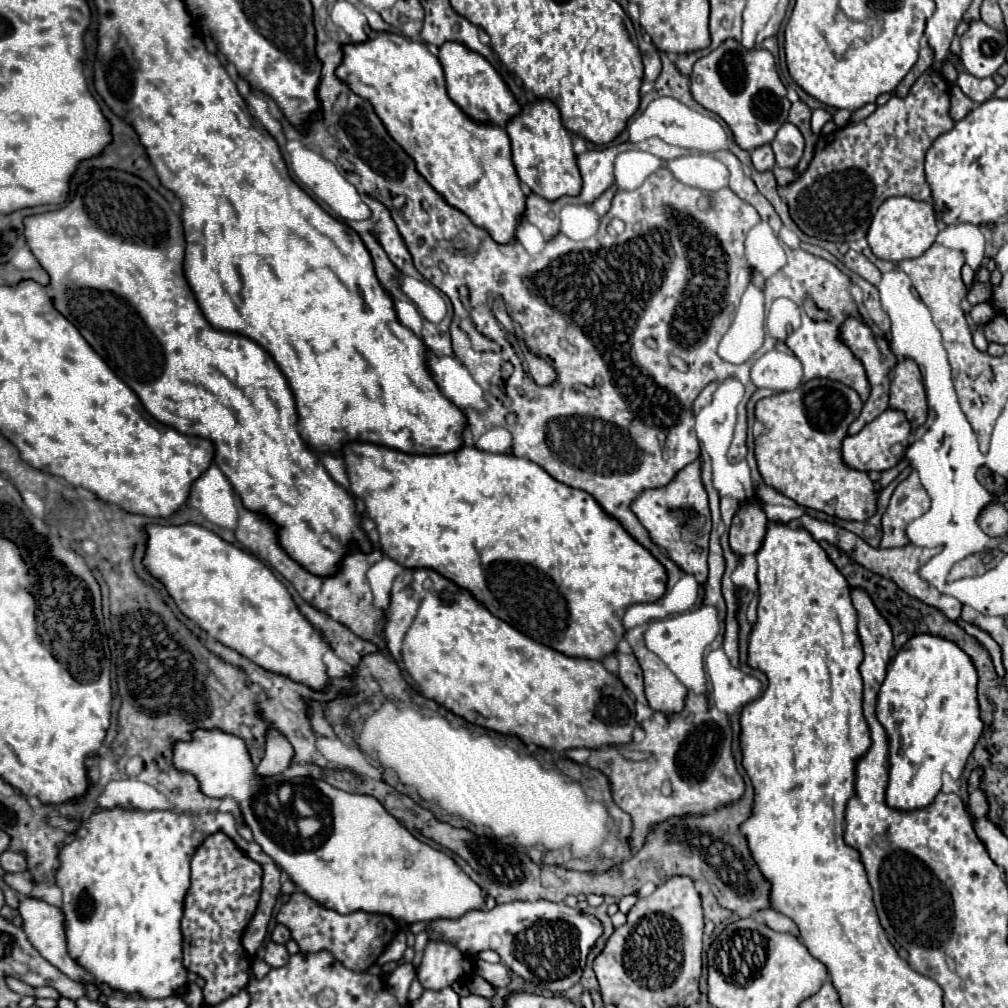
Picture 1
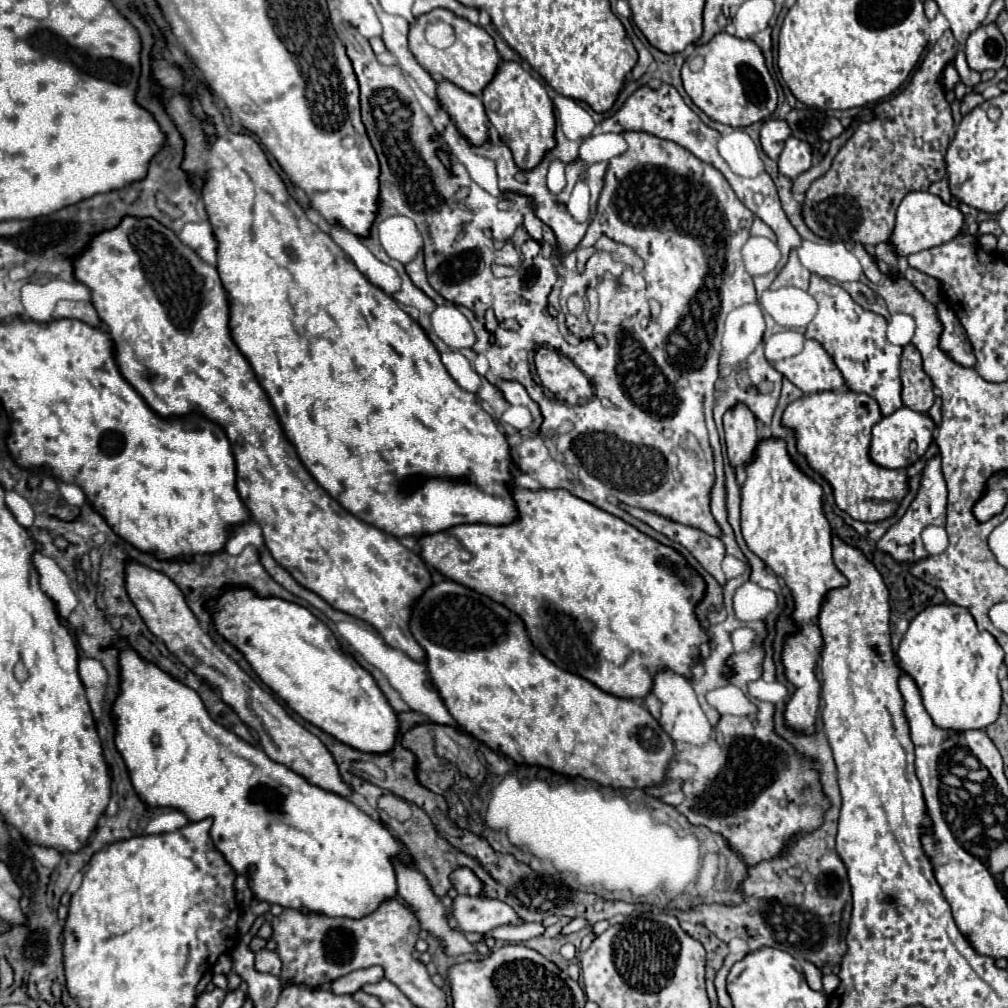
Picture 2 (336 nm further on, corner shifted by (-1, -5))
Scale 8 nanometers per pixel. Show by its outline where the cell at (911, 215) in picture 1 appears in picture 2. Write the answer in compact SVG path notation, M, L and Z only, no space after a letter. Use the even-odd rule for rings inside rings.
M913 191L909 193L899 209L897 209L897 223L895 223L895 231L891 235L891 243L897 249L897 255L911 255L923 249L931 249L943 243L949 243L953 237L957 237L961 233L963 227L963 213L949 205L943 203L943 199L939 195L931 195L927 191Z

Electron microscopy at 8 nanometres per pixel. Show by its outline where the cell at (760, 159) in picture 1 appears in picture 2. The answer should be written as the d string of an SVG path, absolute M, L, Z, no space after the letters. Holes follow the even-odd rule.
M783 119L763 121L763 125L761 125L761 147L763 147L763 151L771 159L777 159L781 149L783 149L783 143L787 141L789 135L791 135L791 129Z

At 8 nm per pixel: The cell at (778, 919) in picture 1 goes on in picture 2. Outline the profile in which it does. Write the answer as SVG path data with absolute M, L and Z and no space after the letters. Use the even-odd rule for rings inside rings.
M803 963L803 975L805 975L805 979L807 979L807 985L811 985L811 989L823 991L821 971L819 971L813 963Z

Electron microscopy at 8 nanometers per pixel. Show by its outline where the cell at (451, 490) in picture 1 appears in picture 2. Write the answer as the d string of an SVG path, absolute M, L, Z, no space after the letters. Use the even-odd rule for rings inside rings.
M513 487L513 497L517 501L517 509L519 509L519 519L509 523L509 525L481 525L481 523L473 523L473 525L457 525L451 527L447 531L441 533L433 533L433 535L423 535L419 539L421 545L421 557L423 561L433 567L435 571L443 573L445 577L477 591L483 593L487 597L491 597L493 601L505 605L507 609L511 609L513 613L517 613L523 621L525 627L529 631L529 637L533 641L533 645L549 659L553 661L557 667L571 671L575 675L581 675L583 679L591 681L593 685L597 685L599 689L603 689L605 693L611 693L615 697L625 697L625 699L645 699L651 693L651 685L653 685L653 677L655 673L669 669L675 671L687 679L693 679L693 661L701 661L701 645L709 641L709 633L701 627L701 623L695 617L695 605L699 601L703 601L705 597L705 581L699 573L693 571L693 567L689 567L689 563L685 561L685 557L675 551L673 547L667 547L655 539L651 539L649 535L641 533L639 529L635 529L633 525L625 523L623 519L571 495L565 489L543 489L543 491L529 491L523 487Z

